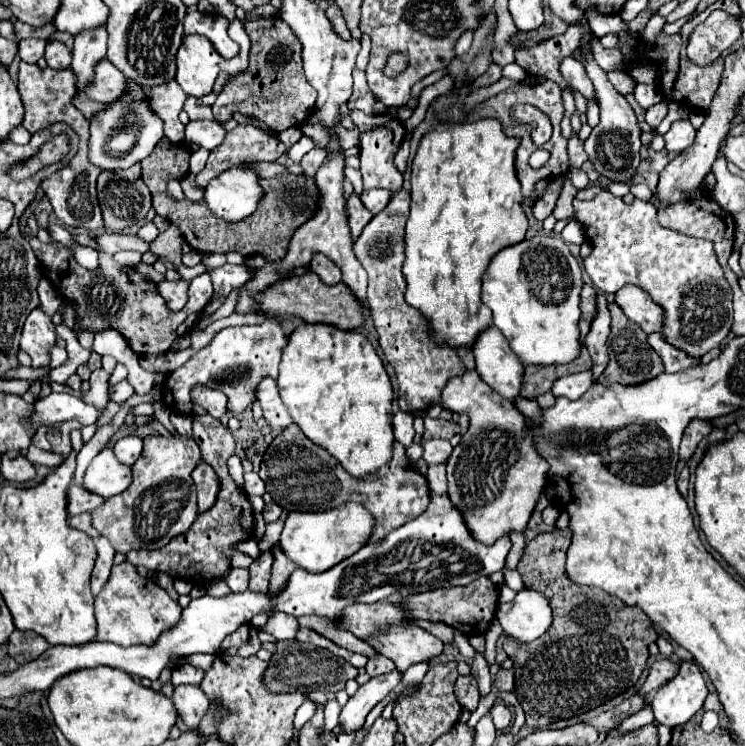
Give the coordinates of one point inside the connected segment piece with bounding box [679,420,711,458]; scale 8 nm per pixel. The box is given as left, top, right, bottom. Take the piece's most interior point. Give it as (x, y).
(697, 430)

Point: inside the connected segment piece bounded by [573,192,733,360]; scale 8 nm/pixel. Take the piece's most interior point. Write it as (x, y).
(681, 273)

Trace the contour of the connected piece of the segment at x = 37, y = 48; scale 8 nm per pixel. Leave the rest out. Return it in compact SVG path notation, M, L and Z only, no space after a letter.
M39 38L21 40L19 42L19 56L21 56L21 60L35 64L39 58L43 58L45 46L47 46L47 40L39 40Z

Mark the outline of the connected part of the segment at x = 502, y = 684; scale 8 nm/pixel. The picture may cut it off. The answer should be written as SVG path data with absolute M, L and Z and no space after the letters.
M499 668L497 678L495 678L495 686L497 686L501 692L511 692L511 690L513 690L513 670L503 670L503 668Z

